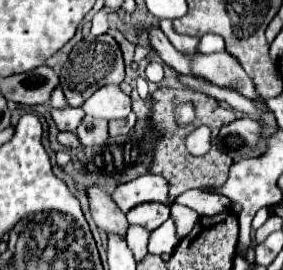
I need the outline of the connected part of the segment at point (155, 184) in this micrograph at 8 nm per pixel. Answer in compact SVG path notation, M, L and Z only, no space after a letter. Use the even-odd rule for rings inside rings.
M142 175L130 183L122 183L114 189L112 193L114 203L128 213L134 205L140 203L150 203L150 201L158 201L164 205L170 205L168 201L168 181L160 175Z

